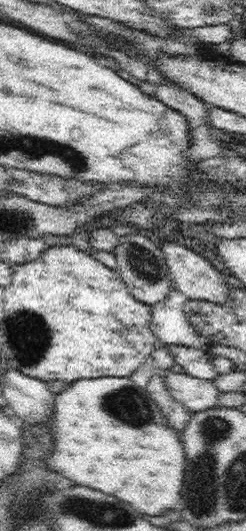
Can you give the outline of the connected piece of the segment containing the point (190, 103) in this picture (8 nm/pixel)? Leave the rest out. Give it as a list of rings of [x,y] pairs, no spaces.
[[[163,78],[160,86],[156,86],[153,96],[168,104],[170,108],[176,108],[178,112],[182,112],[184,118],[188,120],[190,136],[198,126],[204,124],[204,118],[207,117],[204,109],[206,104],[187,90],[169,82],[167,78]]]

